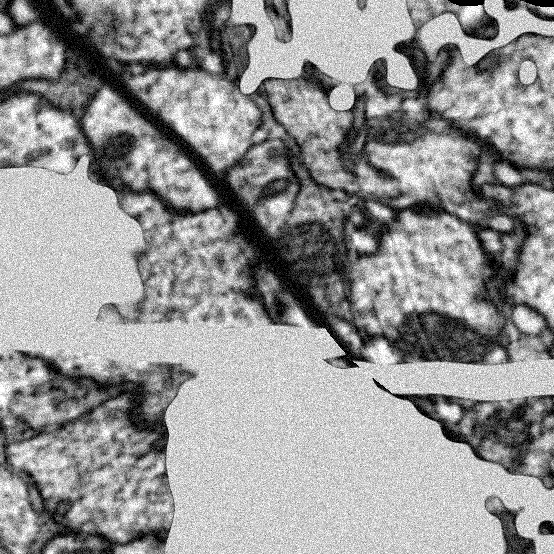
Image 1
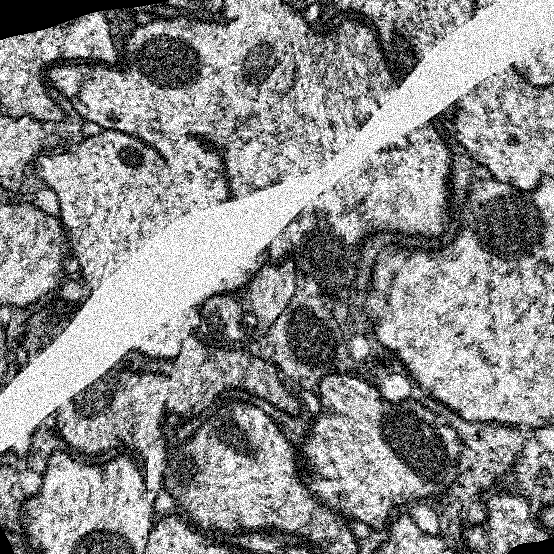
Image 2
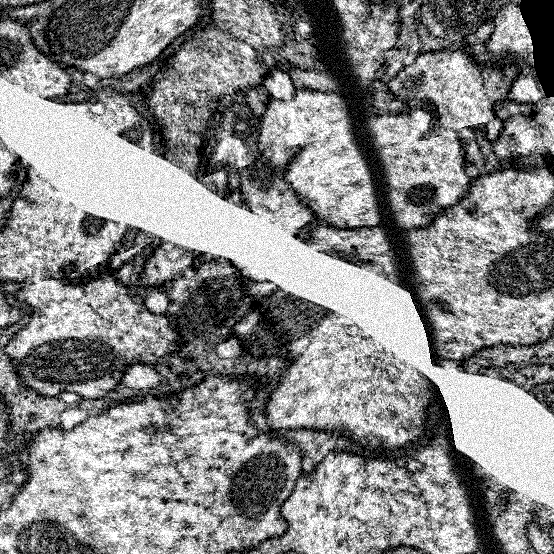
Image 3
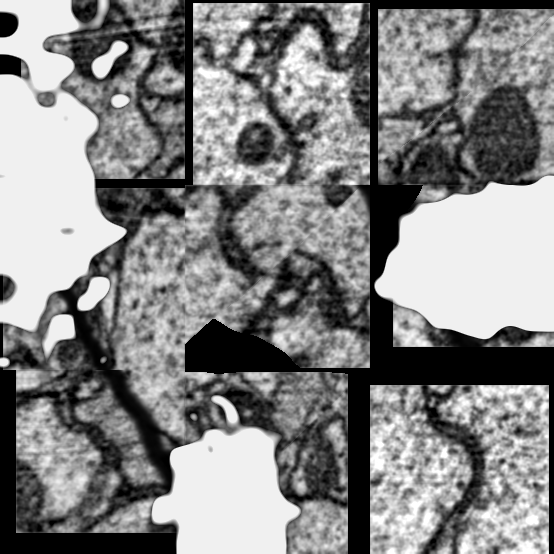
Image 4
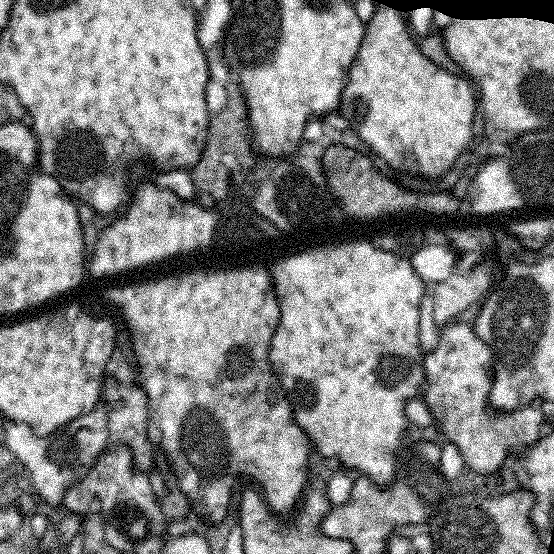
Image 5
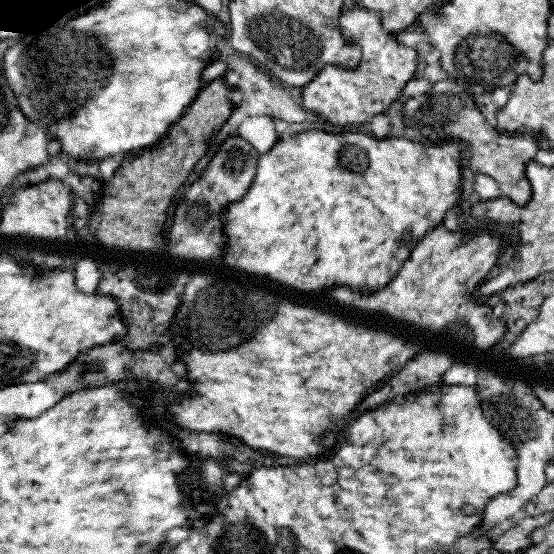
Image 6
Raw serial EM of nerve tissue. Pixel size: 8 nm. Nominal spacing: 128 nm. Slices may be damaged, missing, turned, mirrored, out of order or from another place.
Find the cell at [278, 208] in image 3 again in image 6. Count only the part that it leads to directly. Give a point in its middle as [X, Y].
[196, 249]

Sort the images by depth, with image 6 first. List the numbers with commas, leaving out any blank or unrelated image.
6, 5, 4, 3, 2, 1

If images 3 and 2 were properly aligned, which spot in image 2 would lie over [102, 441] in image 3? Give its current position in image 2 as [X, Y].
[495, 393]

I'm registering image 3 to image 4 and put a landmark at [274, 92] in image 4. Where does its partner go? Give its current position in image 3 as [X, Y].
[457, 191]

